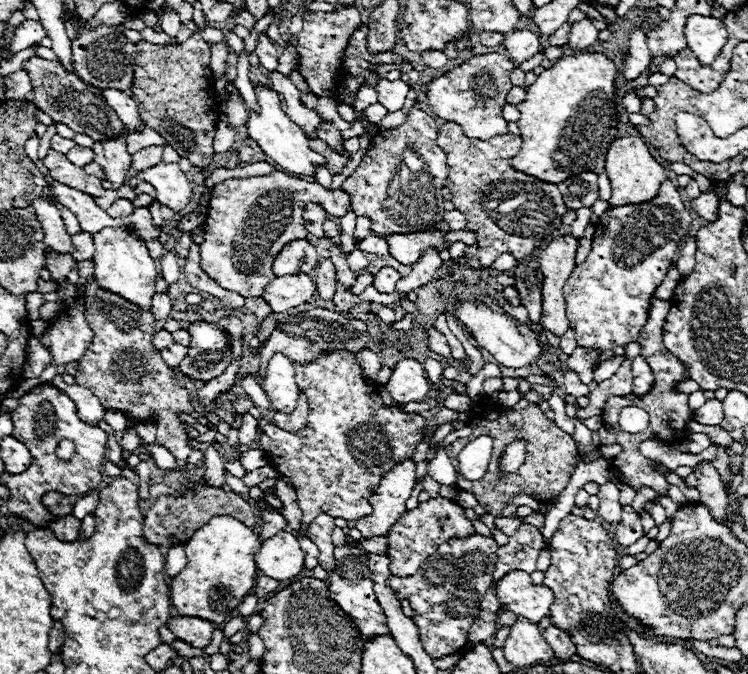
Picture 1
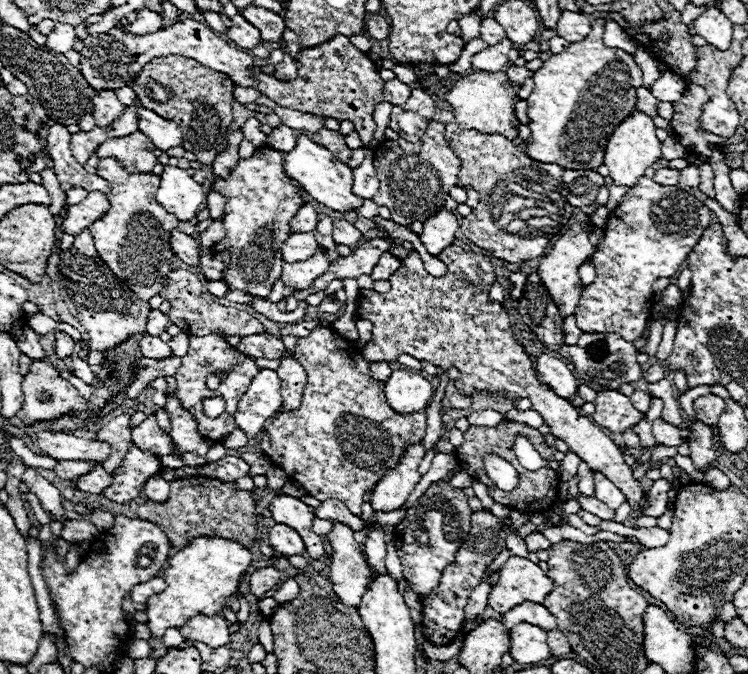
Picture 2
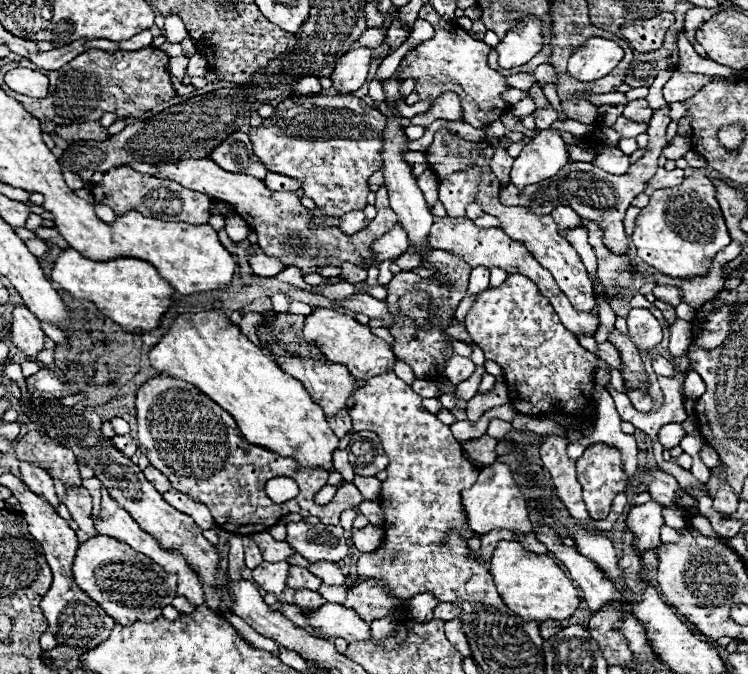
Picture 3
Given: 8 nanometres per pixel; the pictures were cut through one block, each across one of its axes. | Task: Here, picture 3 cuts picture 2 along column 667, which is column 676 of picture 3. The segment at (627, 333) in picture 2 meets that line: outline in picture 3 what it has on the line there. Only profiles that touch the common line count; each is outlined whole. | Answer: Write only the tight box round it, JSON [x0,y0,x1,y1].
[632,170,732,280]

